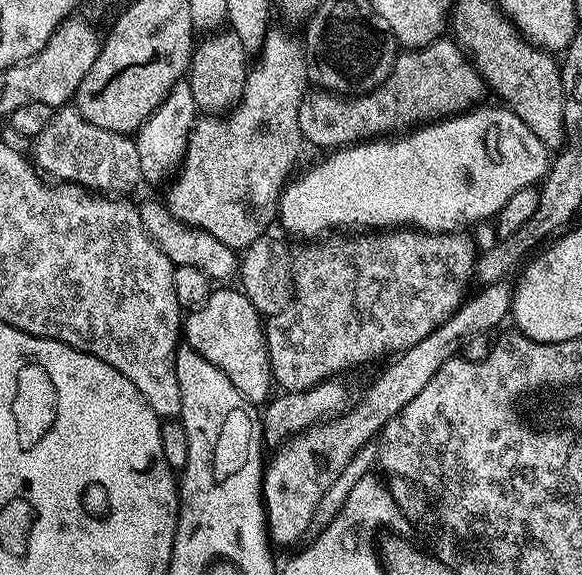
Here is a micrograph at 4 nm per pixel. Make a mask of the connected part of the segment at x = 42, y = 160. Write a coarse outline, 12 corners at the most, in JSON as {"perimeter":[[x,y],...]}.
{"perimeter":[[73,105],[33,141],[42,174],[103,195],[143,179],[134,138]]}

